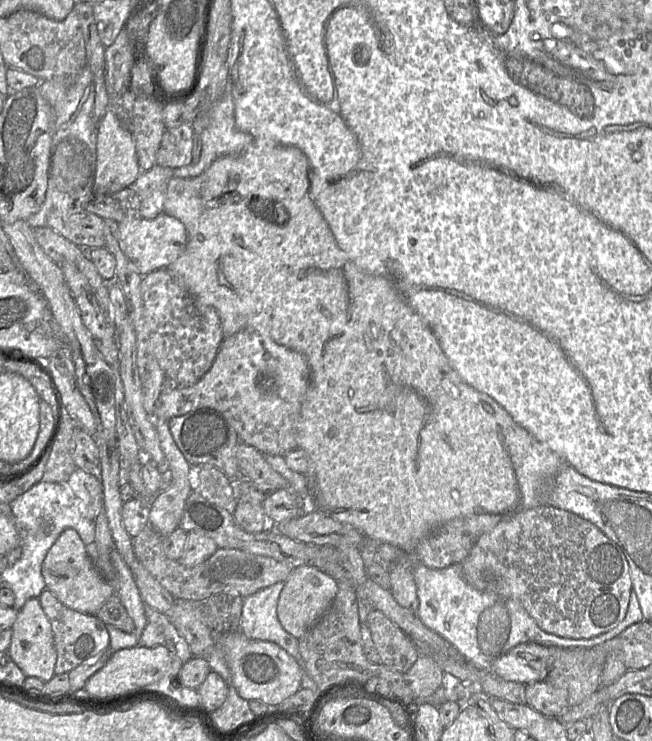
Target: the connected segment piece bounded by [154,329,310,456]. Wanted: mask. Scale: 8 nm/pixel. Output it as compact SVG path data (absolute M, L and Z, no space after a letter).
M245 329L223 340L211 368L195 384L176 387L171 391L163 391L162 385L162 392L155 404L154 419L170 419L199 408L212 408L227 419L241 443L256 448L263 455L285 456L298 448L297 423L302 400L309 386L309 378L309 366L302 354L254 330Z

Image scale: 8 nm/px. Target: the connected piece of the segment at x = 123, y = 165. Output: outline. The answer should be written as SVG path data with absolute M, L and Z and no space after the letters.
M107 110L97 128L97 162L93 197L113 195L133 184L141 173L134 141L112 110Z

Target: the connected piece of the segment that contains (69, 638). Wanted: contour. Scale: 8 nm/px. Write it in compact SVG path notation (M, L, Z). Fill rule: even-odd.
M48 589L42 591L38 599L53 631L57 652L55 675L69 673L87 659L109 648L109 632L106 625L95 615L84 614L66 607Z

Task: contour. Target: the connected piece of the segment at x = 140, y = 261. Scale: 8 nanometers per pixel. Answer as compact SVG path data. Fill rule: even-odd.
M165 213L153 219L138 215L128 215L118 223L119 243L122 252L133 269L142 276L160 269L166 269L184 251L187 242L187 231L178 219Z

